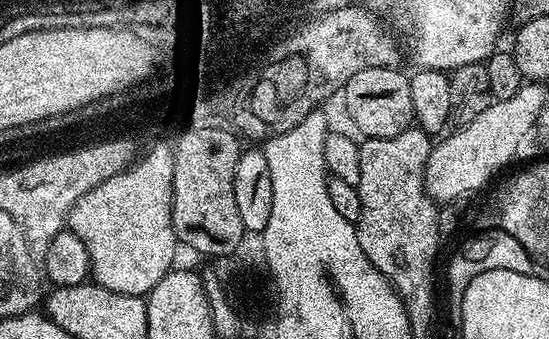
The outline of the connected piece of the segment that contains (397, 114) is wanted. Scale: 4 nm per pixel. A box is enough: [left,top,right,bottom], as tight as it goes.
[342,67,414,138]

